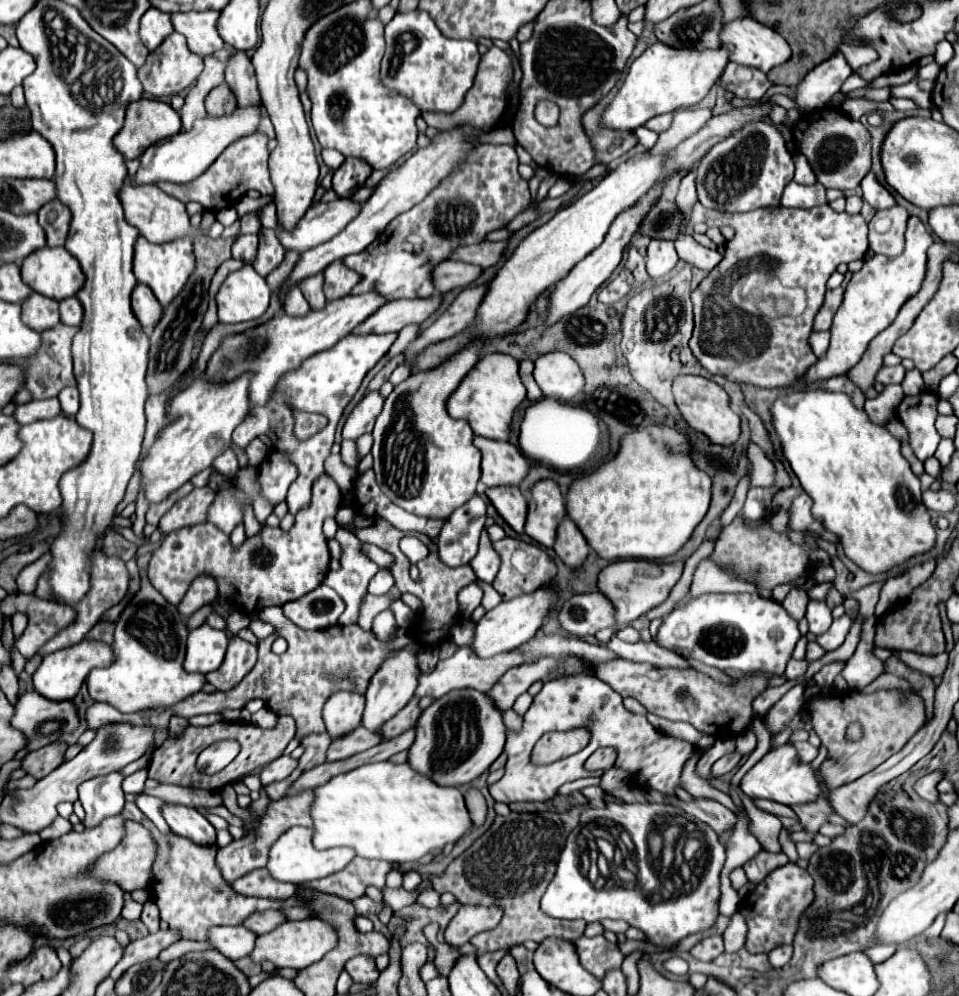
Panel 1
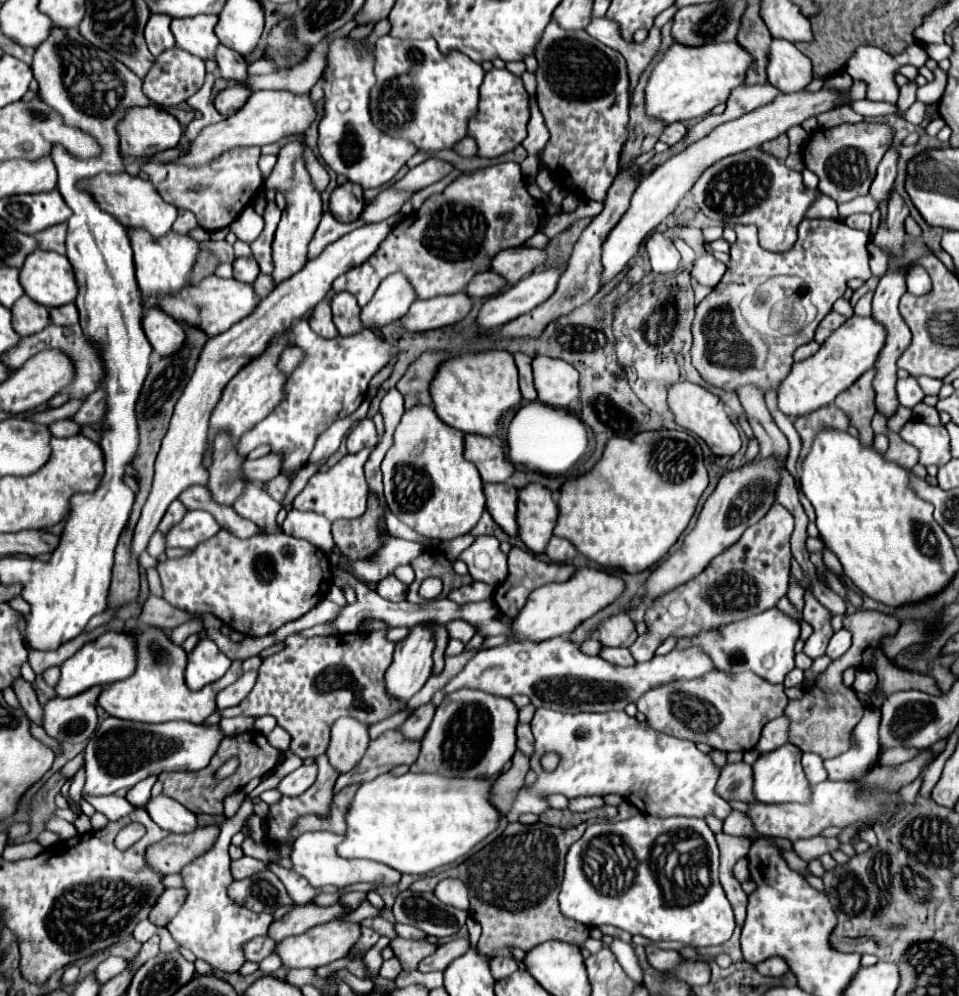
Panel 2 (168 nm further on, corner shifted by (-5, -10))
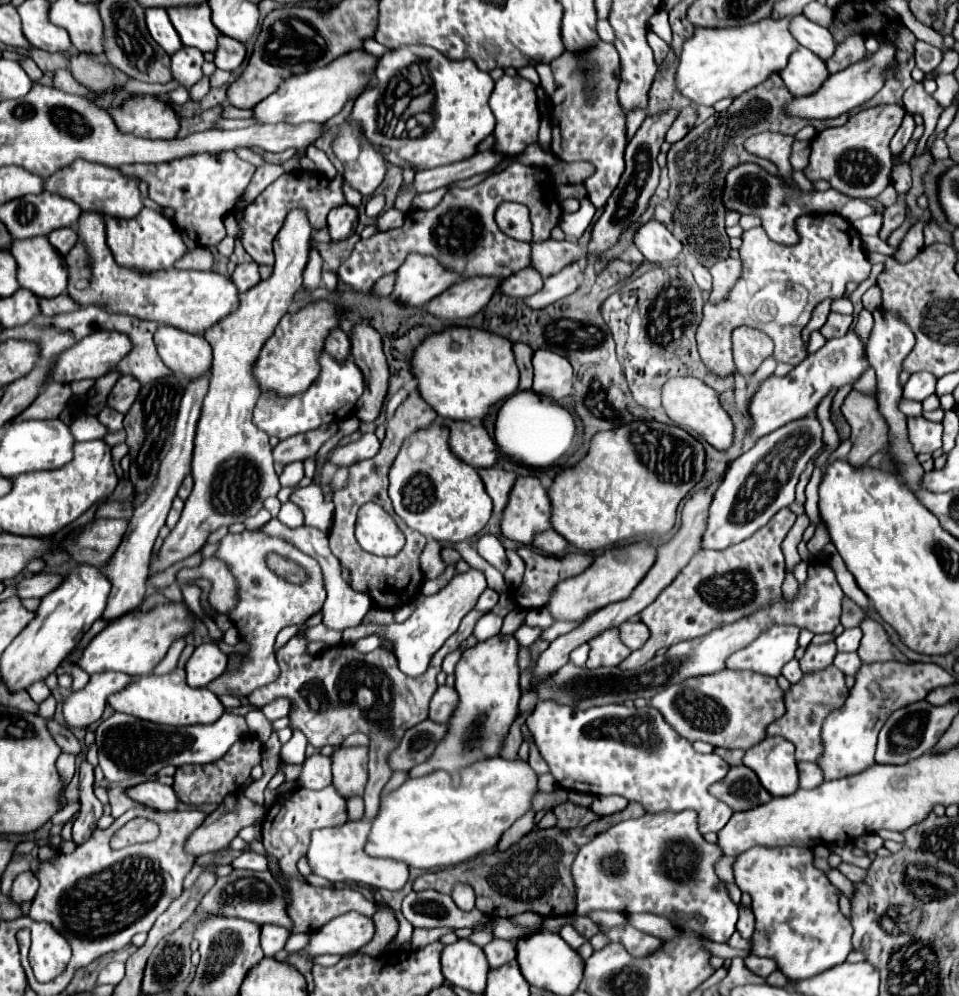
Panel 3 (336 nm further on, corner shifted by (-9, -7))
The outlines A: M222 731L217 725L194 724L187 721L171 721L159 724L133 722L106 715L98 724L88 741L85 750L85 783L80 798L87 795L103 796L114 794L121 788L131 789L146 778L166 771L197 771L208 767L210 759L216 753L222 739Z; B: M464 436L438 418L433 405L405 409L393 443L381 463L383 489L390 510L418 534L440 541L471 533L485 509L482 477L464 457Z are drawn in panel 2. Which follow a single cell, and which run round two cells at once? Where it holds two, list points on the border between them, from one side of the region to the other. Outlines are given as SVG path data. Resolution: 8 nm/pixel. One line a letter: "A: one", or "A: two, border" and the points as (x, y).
A: one
B: one

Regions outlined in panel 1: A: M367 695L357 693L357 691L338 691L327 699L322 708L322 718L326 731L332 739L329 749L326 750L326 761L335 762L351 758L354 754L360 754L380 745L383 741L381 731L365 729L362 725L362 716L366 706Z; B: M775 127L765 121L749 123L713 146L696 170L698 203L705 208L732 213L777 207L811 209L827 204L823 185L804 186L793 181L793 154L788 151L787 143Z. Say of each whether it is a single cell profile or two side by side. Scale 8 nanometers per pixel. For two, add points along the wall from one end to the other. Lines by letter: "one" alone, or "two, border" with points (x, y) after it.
A: two, border (361, 725), (358, 725), (348, 733), (342, 734), (338, 738), (332, 739)
B: two, border (792, 181), (782, 191), (780, 197), (780, 204), (782, 206)

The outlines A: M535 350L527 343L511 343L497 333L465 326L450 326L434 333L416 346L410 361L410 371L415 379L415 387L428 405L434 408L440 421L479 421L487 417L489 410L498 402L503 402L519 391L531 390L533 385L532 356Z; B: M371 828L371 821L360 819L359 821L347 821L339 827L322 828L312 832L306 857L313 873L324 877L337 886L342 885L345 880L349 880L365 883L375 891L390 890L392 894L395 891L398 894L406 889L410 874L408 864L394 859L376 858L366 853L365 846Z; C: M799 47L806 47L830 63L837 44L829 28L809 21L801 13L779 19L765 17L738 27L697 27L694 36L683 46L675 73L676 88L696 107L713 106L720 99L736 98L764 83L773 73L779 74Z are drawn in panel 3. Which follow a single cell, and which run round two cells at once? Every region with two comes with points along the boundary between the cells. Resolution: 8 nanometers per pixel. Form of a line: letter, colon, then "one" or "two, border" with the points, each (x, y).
A: two, border (513, 344), (511, 350), (518, 370), (518, 389)
B: one
C: two, border (793, 16), (790, 20), (790, 31), (801, 46)

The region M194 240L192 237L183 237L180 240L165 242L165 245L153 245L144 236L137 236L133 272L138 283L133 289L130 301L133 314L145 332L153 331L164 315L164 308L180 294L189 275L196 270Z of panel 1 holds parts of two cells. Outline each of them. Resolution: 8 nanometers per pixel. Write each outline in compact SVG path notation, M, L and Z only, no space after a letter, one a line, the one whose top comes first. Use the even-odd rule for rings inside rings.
M137 236L133 257L135 279L151 288L163 309L180 294L189 275L196 270L194 240L192 237L183 237L180 240L165 242L165 245L153 245L144 236Z
M137 283L131 294L131 307L135 318L141 323L145 332L153 331L160 322L164 309L149 286Z

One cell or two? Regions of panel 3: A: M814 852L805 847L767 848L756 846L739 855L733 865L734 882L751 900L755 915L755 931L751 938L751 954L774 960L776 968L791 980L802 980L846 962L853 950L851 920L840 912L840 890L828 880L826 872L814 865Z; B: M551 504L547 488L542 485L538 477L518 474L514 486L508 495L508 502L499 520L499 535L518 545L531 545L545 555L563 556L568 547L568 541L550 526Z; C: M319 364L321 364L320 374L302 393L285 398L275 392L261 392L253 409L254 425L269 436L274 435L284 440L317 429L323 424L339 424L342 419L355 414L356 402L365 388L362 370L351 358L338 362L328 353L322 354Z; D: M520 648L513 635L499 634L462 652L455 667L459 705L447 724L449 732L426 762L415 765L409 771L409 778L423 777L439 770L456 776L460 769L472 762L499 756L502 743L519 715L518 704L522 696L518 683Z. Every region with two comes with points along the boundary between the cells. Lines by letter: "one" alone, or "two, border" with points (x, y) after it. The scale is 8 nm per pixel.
A: one
B: two, border (550, 528), (548, 527), (537, 532), (533, 536), (531, 544)
C: one
D: one

